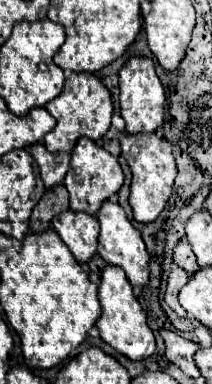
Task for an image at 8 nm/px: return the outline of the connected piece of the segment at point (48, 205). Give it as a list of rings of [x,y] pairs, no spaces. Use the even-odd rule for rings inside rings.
[[[60,183],[60,187],[52,187],[52,191],[46,191],[40,203],[32,209],[32,219],[30,219],[30,229],[34,233],[42,233],[48,229],[50,219],[62,211],[68,209],[68,191]]]

